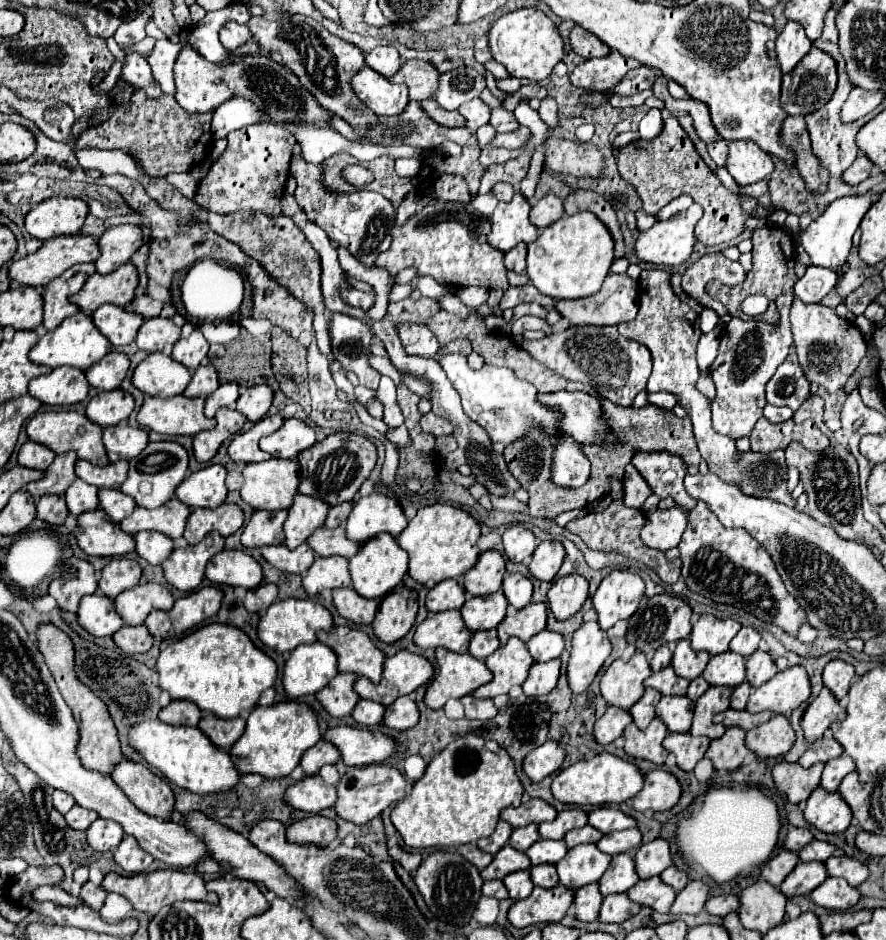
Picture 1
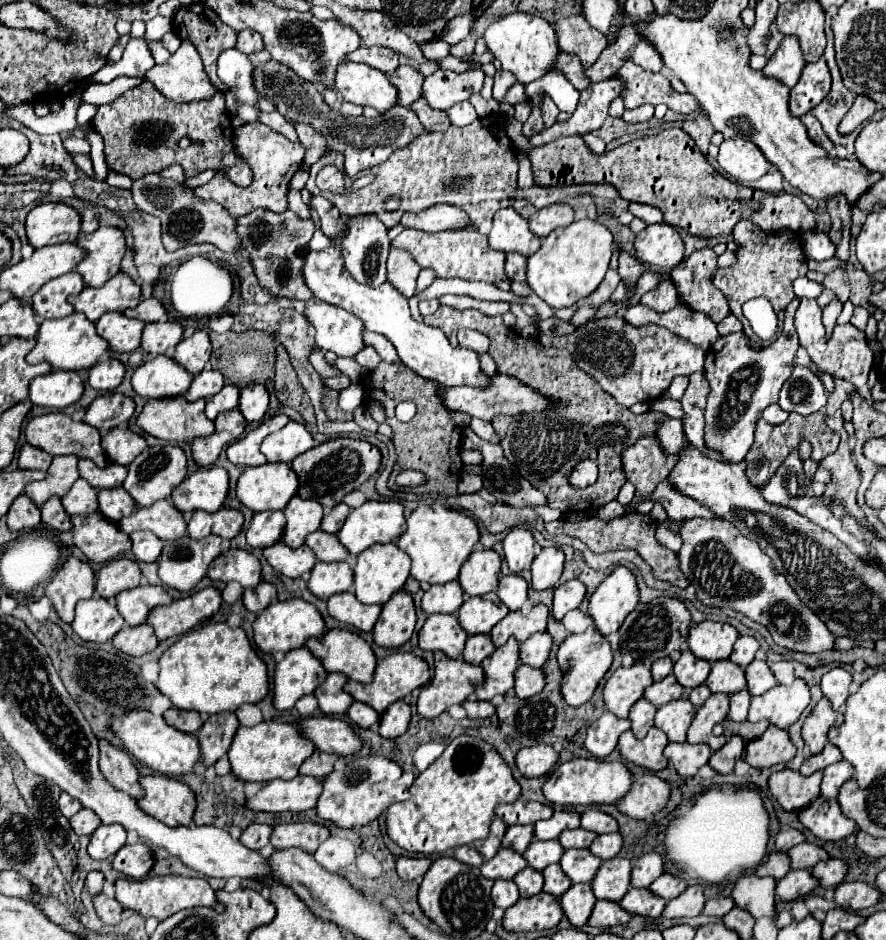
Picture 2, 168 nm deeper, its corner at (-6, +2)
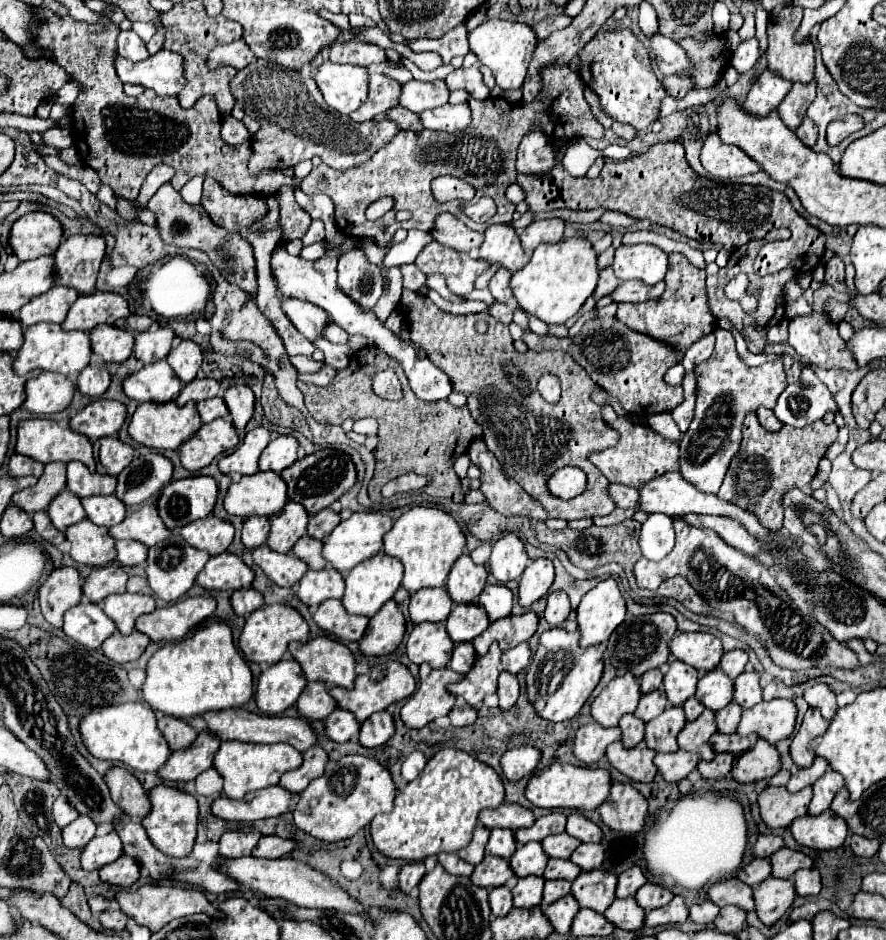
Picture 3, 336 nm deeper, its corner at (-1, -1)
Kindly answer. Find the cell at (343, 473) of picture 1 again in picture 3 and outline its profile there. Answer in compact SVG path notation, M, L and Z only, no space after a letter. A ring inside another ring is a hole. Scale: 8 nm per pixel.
M327 448L327 450L319 450L311 456L297 460L295 464L291 464L291 468L285 468L281 472L281 476L287 484L289 500L303 504L303 508L309 514L317 514L319 510L327 508L335 500L339 500L355 484L355 466L347 454ZM307 470L311 470L311 484L307 484Z

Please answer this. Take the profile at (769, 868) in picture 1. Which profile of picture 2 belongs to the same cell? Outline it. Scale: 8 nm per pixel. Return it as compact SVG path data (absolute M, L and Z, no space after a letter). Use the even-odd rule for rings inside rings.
M780 851L770 853L768 859L762 861L756 867L756 875L760 875L760 877L774 877L776 881L780 881L788 871L790 871L788 855L786 853L780 853Z

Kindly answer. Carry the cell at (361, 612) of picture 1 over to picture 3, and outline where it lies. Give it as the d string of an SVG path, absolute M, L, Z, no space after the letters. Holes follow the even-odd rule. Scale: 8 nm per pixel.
M341 600L321 602L317 612L313 614L313 620L321 630L333 632L335 636L339 636L341 640L347 640L347 642L357 642L363 636L367 622L369 622L369 618L365 618L365 616L347 614Z

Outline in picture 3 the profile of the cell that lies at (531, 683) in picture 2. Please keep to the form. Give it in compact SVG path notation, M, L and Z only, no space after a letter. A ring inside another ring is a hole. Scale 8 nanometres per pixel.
M501 672L499 674L499 686L497 686L497 696L499 696L499 708L501 710L509 710L517 698L519 698L519 680L509 674L509 672Z

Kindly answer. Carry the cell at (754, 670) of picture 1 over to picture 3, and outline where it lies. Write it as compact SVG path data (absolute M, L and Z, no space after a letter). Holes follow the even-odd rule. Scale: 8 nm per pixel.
M755 670L743 672L735 680L735 702L741 704L741 708L751 708L761 702L761 686L759 686L759 674Z

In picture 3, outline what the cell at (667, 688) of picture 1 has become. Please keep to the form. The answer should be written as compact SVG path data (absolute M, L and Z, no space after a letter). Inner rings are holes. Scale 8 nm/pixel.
M655 690L655 692L649 692L649 694L643 694L641 700L639 700L639 706L635 710L635 716L641 718L643 722L649 722L653 718L657 718L667 706L667 698L665 698L665 692L663 690Z

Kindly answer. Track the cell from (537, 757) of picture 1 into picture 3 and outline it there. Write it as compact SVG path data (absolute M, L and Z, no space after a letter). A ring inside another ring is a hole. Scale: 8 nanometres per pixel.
M521 746L507 750L501 758L501 768L507 780L521 780L523 776L531 774L541 760L541 752L533 746Z

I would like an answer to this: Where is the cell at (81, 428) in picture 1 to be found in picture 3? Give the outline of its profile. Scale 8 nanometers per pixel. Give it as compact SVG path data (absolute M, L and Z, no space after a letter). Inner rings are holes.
M35 418L35 420L23 420L19 422L17 428L17 454L29 456L41 464L49 462L83 462L91 472L95 472L95 460L93 460L93 446L87 436L73 432L71 428L61 428L55 420L45 420L45 418Z

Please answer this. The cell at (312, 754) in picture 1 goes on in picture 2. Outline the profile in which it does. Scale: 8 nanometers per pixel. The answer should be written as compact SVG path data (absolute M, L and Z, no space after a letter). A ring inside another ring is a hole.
M314 751L302 765L300 765L300 773L302 775L312 775L312 777L318 777L318 779L324 779L332 769L334 769L334 763L336 763L336 755L330 755L330 753L324 753L324 751Z

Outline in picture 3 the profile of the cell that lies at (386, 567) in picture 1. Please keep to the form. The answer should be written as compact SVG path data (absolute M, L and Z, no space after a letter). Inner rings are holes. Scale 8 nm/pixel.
M379 552L377 556L373 556L371 560L365 560L363 564L357 564L345 578L345 596L341 598L345 610L349 614L359 614L359 616L367 616L371 618L387 600L393 598L395 590L401 586L401 578L403 578L403 564L399 560L395 560L393 556L387 556L385 552Z

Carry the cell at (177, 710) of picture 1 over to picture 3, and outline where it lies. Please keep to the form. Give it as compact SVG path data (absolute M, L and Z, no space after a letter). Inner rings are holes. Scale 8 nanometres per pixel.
M163 716L159 722L157 722L157 728L159 732L163 734L163 738L167 740L167 744L171 746L171 750L183 750L187 748L191 742L195 742L197 738L197 732L183 720L179 718L171 718L171 716Z

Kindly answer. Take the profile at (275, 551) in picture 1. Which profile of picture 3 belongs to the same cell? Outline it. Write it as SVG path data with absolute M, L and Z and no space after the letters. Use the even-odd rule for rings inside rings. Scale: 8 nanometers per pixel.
M265 544L253 550L253 562L277 584L277 586L293 586L307 572L307 564L297 560L293 554L277 554L269 550Z

